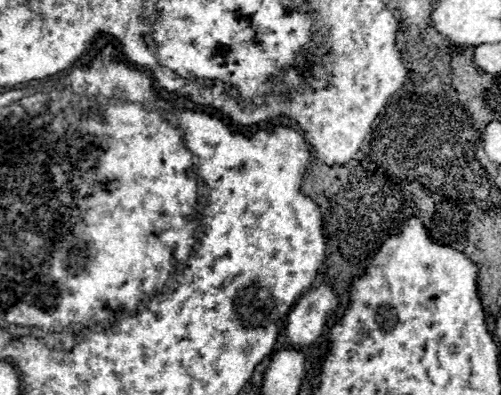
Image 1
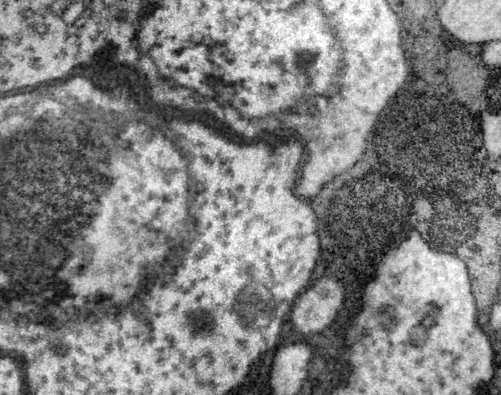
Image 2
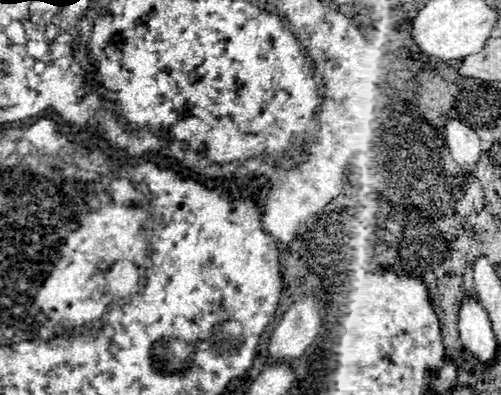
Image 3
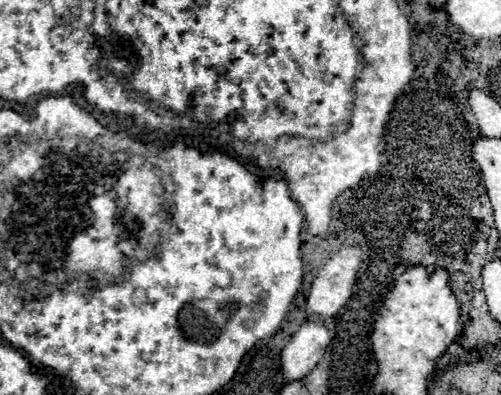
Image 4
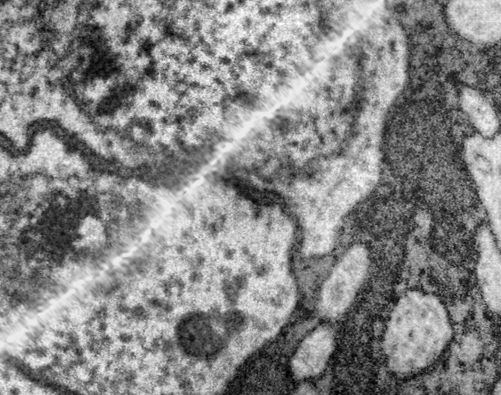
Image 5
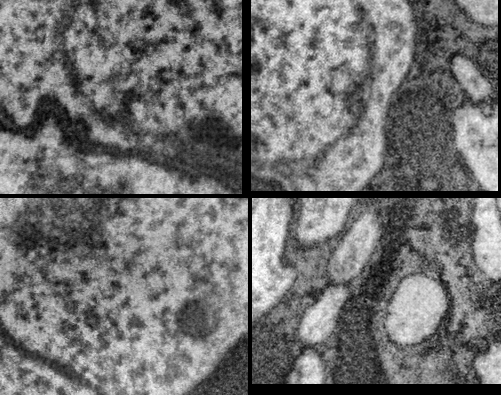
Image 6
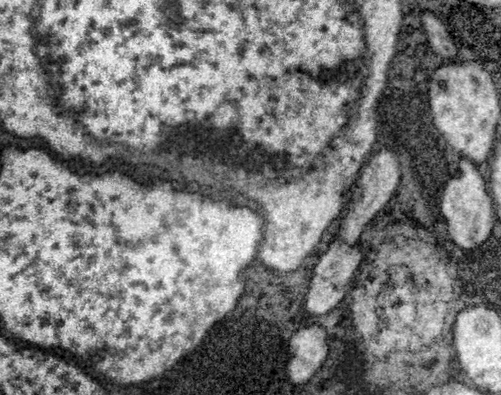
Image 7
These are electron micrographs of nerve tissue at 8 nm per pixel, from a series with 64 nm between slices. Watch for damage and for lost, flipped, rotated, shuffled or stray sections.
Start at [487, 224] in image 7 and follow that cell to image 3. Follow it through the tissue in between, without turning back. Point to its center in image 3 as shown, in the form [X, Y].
[476, 332]

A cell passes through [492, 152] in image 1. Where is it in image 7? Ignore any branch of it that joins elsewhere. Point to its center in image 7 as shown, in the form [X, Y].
[440, 43]

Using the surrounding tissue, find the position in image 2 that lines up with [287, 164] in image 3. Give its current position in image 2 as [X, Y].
[317, 131]

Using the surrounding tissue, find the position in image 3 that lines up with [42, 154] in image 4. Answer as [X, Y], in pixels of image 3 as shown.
[12, 189]

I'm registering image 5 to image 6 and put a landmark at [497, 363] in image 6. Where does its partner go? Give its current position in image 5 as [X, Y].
[498, 382]

